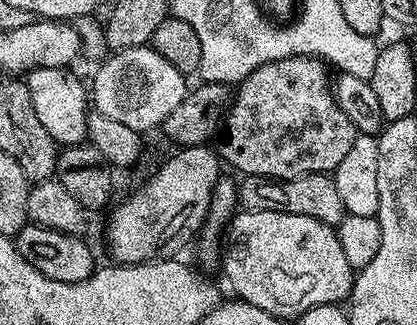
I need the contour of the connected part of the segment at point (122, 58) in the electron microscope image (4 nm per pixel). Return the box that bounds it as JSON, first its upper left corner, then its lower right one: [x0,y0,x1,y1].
[91,46,187,134]

